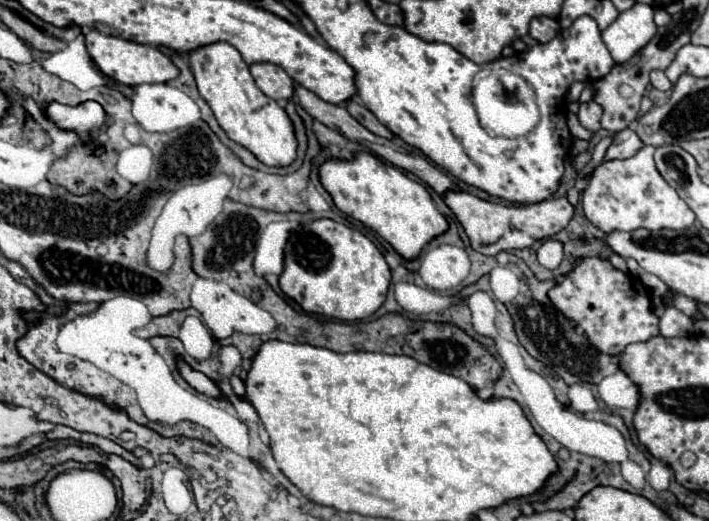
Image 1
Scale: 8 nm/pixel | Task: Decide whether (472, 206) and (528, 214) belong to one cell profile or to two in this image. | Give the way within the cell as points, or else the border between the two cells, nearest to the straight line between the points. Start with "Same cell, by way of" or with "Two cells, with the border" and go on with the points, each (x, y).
Same cell, by way of (500, 211)

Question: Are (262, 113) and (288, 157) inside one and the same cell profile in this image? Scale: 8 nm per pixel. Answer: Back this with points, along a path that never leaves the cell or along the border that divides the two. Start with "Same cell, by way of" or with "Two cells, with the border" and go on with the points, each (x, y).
Same cell, by way of (264, 132)

